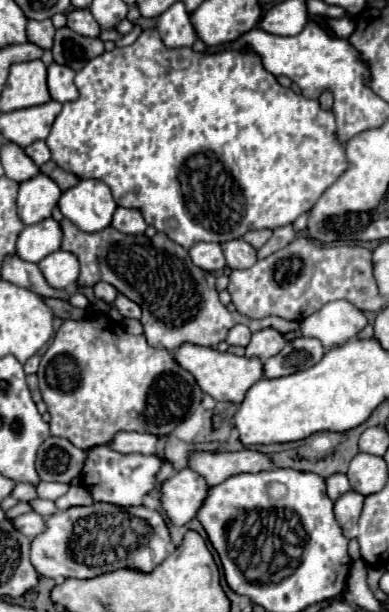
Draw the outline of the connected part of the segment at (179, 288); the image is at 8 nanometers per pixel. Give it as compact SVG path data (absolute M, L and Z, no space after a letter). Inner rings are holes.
M61 220L63 244L61 248L75 254L81 264L79 280L81 286L93 286L97 280L113 284L121 294L141 306L145 328L145 338L155 348L165 348L173 352L183 342L193 342L201 346L217 346L227 338L229 328L235 324L247 324L253 332L261 328L275 328L279 332L291 332L299 328L299 322L285 320L277 316L267 316L253 320L239 312L229 312L221 300L215 286L215 274L197 268L189 258L189 252L169 240L165 232L157 232L153 238L129 236L107 226L101 232L83 232L73 222Z

